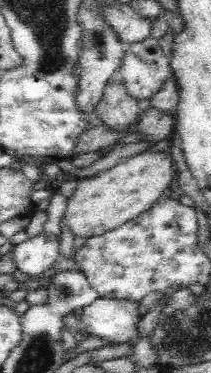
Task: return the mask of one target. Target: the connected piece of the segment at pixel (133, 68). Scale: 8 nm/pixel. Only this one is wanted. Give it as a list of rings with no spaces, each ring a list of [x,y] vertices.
[[[156,39],[127,45],[119,67],[126,90],[137,100],[152,97],[172,71]]]

